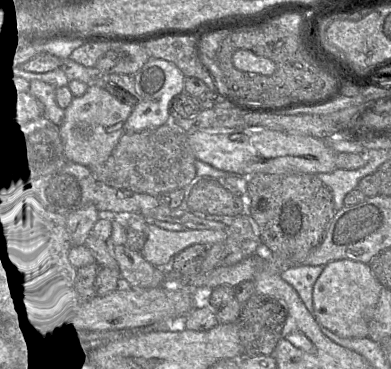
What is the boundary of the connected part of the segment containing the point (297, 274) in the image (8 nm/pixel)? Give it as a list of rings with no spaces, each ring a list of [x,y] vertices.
[[[299,264],[290,266],[280,273],[281,278],[296,290],[311,314],[314,312],[313,286],[321,274],[323,267],[319,265]]]

